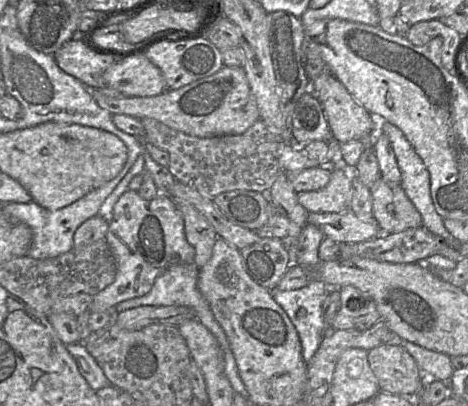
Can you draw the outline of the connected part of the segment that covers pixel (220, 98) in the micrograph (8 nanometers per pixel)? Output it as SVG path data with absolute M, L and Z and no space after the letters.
M224 65L213 75L150 97L110 96L101 88L87 88L98 105L111 114L125 114L138 119L152 118L194 137L239 135L260 119L243 67Z

